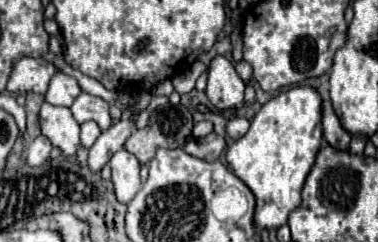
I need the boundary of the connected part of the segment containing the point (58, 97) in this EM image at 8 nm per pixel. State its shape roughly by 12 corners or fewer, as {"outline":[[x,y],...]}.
{"outline":[[56,72],[46,90],[46,102],[72,106],[80,94],[74,78]]}

